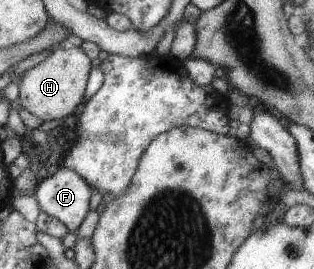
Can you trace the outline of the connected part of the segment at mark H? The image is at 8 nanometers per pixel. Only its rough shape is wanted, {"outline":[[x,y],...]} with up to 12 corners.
{"outline":[[56,48],[18,84],[39,121],[74,116],[91,60]]}

